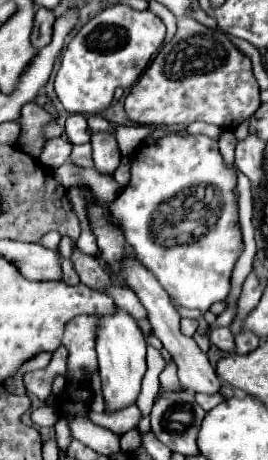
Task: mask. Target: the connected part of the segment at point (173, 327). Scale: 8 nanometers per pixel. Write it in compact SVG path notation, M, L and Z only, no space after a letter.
M126 247L126 251L130 253L130 257L128 257L128 263L126 263L124 273L126 273L126 279L130 283L130 289L138 295L138 299L142 301L142 305L148 309L148 321L150 321L150 327L154 327L154 335L162 341L164 349L170 355L174 355L174 361L178 365L178 379L180 379L180 383L186 389L194 391L194 393L206 393L206 395L218 393L220 387L222 387L222 383L220 383L214 367L208 363L206 355L198 349L196 341L192 337L184 337L180 333L180 315L174 309L174 305L170 303L166 291L160 287L160 283L154 279L154 275L150 275L150 271L136 261L134 251L130 247Z

